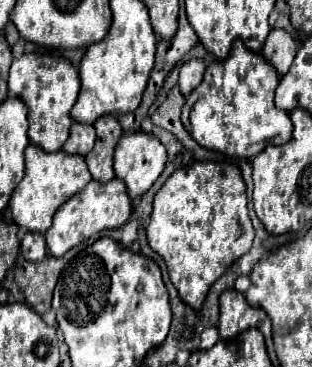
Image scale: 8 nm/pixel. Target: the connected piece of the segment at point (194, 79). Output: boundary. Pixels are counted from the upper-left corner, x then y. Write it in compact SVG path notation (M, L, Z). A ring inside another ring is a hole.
M187 60L181 66L181 72L179 72L179 88L181 88L183 96L189 96L191 90L201 84L203 72L205 72L203 60Z

